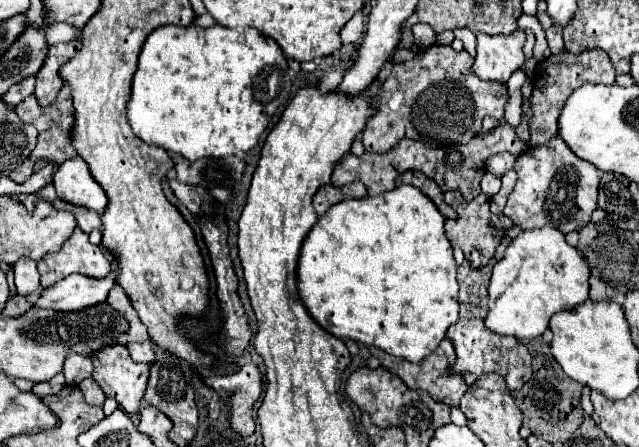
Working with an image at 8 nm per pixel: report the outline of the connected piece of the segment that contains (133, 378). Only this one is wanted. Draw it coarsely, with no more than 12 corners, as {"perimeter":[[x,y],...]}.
{"perimeter":[[127,346],[93,356],[93,378],[107,398],[137,414],[149,364],[131,360]]}

